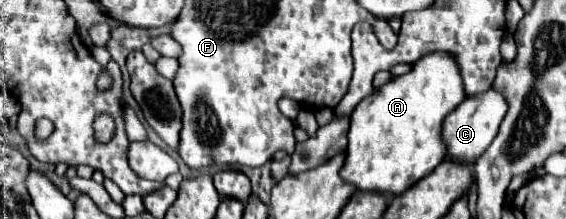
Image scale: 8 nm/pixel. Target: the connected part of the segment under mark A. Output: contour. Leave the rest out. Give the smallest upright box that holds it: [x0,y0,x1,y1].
[339,53,463,193]

